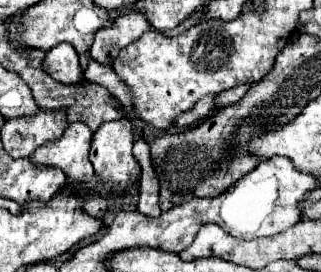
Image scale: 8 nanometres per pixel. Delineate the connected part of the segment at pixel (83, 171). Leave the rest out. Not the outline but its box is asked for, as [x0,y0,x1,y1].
[32,122,94,184]

